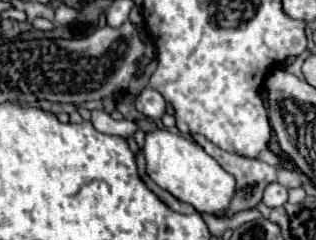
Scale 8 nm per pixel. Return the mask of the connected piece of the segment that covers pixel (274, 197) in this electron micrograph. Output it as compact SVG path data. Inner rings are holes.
M270 183L264 189L264 197L262 197L264 205L268 205L268 207L280 207L286 201L288 201L288 189L282 187L280 183Z

